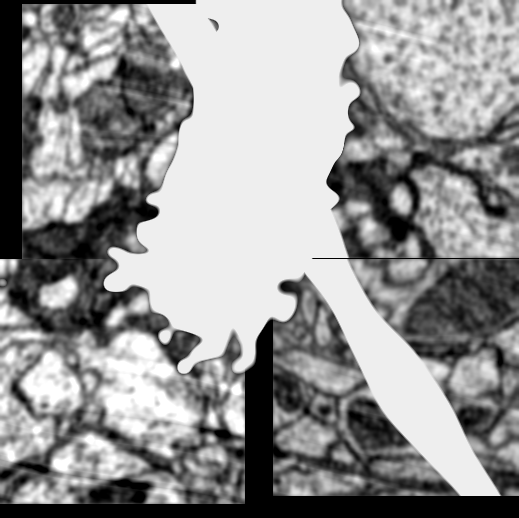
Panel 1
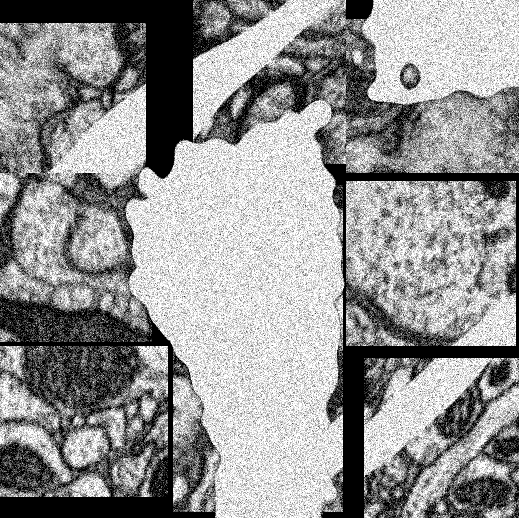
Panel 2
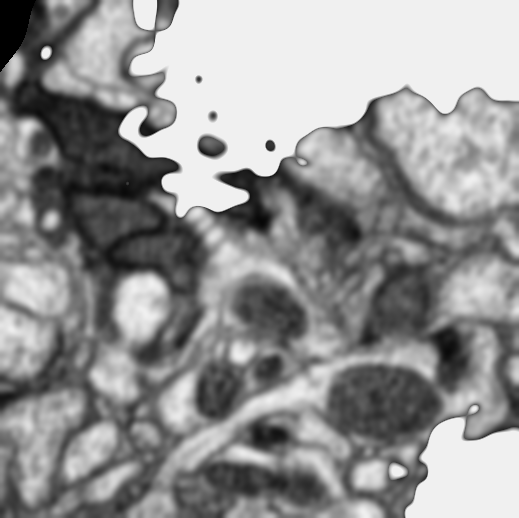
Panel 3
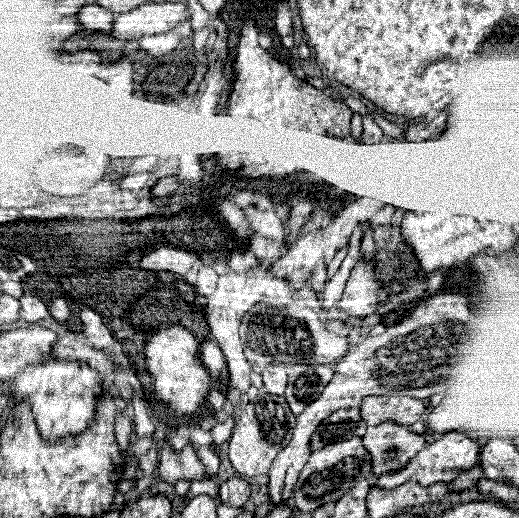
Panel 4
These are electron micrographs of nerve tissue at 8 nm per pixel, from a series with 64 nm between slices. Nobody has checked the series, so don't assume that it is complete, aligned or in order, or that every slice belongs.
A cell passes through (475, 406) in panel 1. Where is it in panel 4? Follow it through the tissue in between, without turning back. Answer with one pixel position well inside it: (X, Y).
(392, 445)

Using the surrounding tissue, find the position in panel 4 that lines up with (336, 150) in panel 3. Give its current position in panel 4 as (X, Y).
(302, 108)

